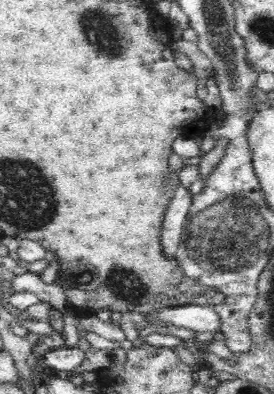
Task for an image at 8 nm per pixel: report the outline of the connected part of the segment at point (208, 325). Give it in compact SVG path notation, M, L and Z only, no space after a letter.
M196 304L162 309L160 315L143 317L142 319L166 321L178 327L198 331L198 333L215 334L222 327L222 318L220 318L220 313L216 312L214 306Z

